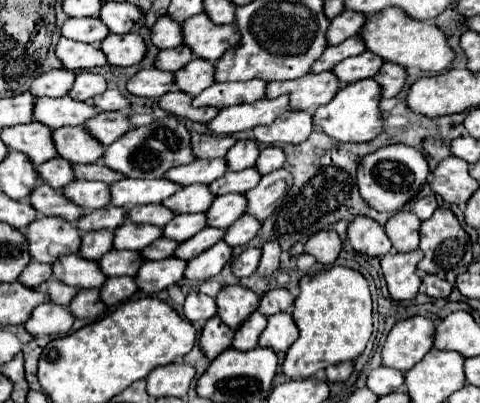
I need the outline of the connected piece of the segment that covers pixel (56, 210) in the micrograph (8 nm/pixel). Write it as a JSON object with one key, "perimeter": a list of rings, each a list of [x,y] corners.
{"perimeter":[[[39,180],[29,196],[29,204],[41,214],[41,216],[57,216],[69,222],[75,222],[85,210],[77,208],[73,202],[69,202],[59,190],[49,188],[43,180]]]}

